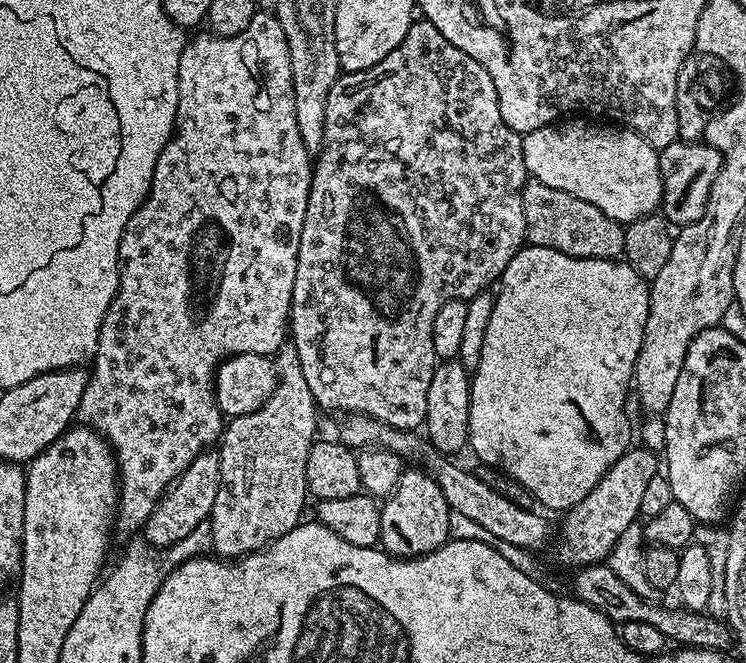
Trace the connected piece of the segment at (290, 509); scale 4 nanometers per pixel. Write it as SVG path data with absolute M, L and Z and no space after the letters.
M285 344L280 348L274 360L274 367L277 371L277 386L263 406L248 415L231 417L220 436L219 444L221 444L218 444L220 480L210 515L210 523L215 551L224 558L239 558L269 545L279 536L287 534L289 530L301 523L300 514L306 498L308 499L308 483L303 482L302 474L292 476L284 470L278 476L276 468L278 468L278 464L284 466L282 462L288 462L290 456L300 458L298 454L294 454L294 452L290 454L288 450L310 450L320 423L319 416L316 416L318 405L313 398L309 383L306 382L306 376L302 372L301 358L298 356L295 345Z

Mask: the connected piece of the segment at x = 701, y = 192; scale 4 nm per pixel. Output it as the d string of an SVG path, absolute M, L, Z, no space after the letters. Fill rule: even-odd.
M679 139L670 146L659 149L660 173L664 182L662 212L669 225L693 224L702 218L712 196L712 187L724 167L724 157L719 148L707 142ZM676 224L676 225L675 225Z

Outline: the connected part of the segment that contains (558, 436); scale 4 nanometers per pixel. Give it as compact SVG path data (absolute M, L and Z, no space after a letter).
M521 247L520 251L510 258L506 270L498 281L500 293L495 293L494 310L490 314L490 326L484 331L480 364L471 373L470 383L470 418L468 419L467 447L476 451L479 463L484 466L499 466L512 479L519 482L532 495L537 505L542 509L553 508L561 514L576 507L578 502L598 486L598 482L610 470L614 460L613 435L620 424L620 416L626 412L624 399L630 396L630 385L634 380L636 359L640 347L644 344L644 326L648 317L649 285L643 276L637 274L627 262L619 259L591 260L567 256L558 250L549 248Z

